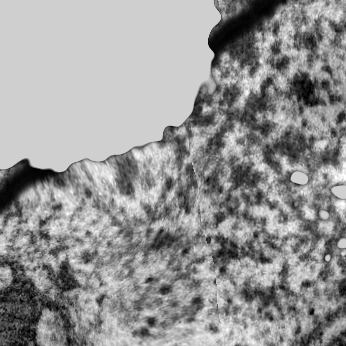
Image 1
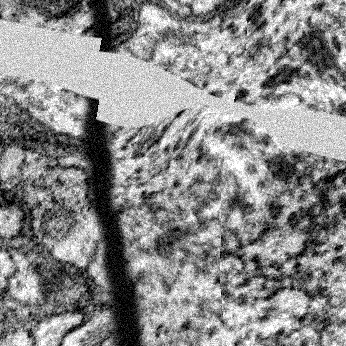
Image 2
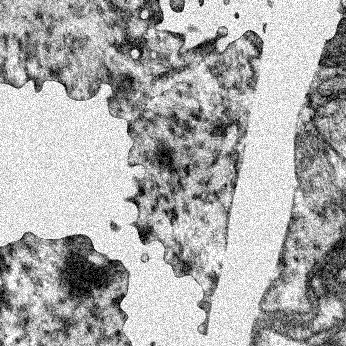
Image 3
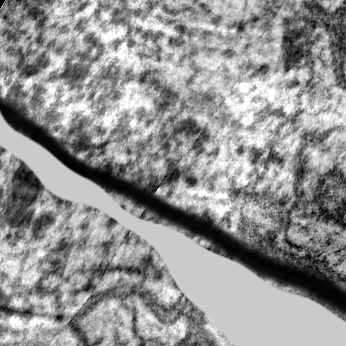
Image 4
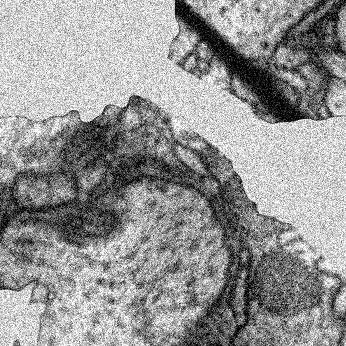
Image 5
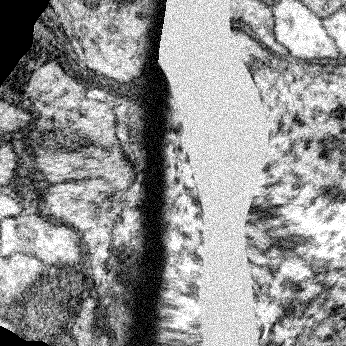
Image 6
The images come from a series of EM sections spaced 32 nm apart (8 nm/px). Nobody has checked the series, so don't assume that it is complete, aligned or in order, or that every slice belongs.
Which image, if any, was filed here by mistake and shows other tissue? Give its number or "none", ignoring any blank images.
5

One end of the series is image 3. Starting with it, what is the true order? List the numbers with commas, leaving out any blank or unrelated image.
3, 1, 4, 2, 6

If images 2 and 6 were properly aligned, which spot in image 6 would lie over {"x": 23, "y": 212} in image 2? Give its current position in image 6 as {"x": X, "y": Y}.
{"x": 29, "y": 116}

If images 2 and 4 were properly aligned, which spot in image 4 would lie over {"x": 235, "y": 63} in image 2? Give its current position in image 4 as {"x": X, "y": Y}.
{"x": 71, "y": 268}

